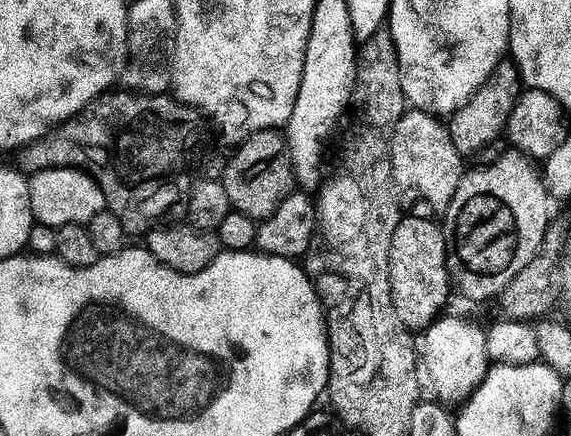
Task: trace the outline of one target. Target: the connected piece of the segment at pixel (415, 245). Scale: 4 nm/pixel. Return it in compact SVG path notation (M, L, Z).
M417 214L411 215L410 218L409 215L403 216L399 220L399 224L395 228L395 236L391 236L389 283L395 312L410 332L423 332L446 309L444 306L449 294L451 295L451 283L445 259L445 231L438 223L436 226L431 219L420 218Z

